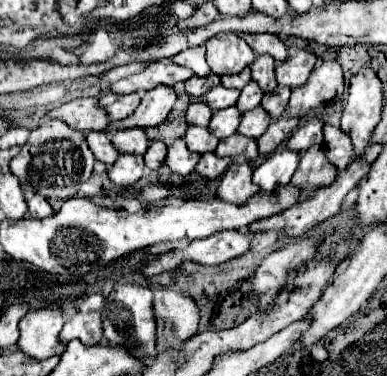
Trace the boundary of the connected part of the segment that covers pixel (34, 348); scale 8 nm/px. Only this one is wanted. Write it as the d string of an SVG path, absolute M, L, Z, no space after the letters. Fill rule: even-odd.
M42 308L26 312L26 316L20 320L20 340L16 344L18 350L36 360L60 356L66 348L58 340L62 324L64 320L60 308Z

